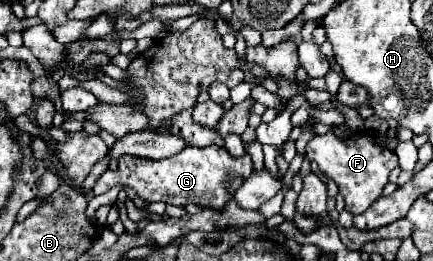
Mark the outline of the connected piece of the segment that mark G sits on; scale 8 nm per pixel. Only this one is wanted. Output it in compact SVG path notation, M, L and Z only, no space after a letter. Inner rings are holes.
M187 146L183 152L179 152L175 158L161 158L161 160L149 160L149 158L131 158L123 156L119 158L117 170L107 170L95 184L93 194L103 194L113 186L129 186L135 190L135 194L145 202L165 202L173 206L213 206L223 208L229 202L229 192L223 186L223 180L231 176L243 176L249 178L253 172L253 162L249 154L243 154L239 158L233 158L225 148L207 146L207 148L195 148Z

